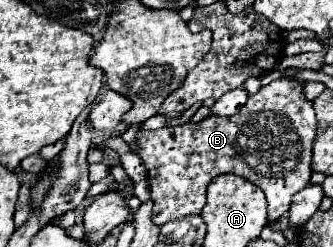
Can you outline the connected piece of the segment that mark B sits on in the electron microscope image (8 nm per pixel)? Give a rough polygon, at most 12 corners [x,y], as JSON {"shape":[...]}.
{"shape":[[282,76],[234,116],[138,130],[160,226],[226,172],[268,220],[310,184],[316,116]]}

